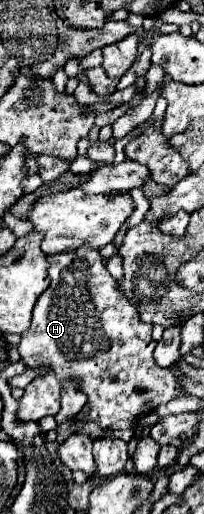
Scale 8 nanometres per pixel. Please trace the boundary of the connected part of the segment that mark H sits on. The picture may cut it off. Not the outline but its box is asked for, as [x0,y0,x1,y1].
[17,245,187,429]

